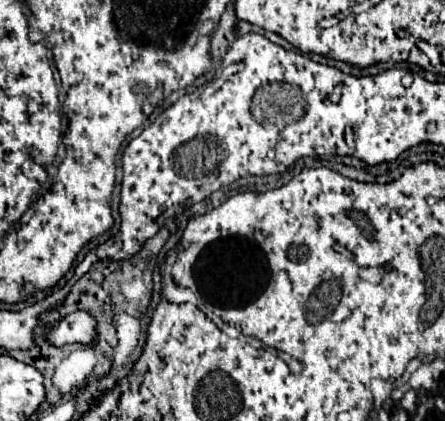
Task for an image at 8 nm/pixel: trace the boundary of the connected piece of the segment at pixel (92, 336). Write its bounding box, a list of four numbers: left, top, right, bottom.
[51,311,99,345]

